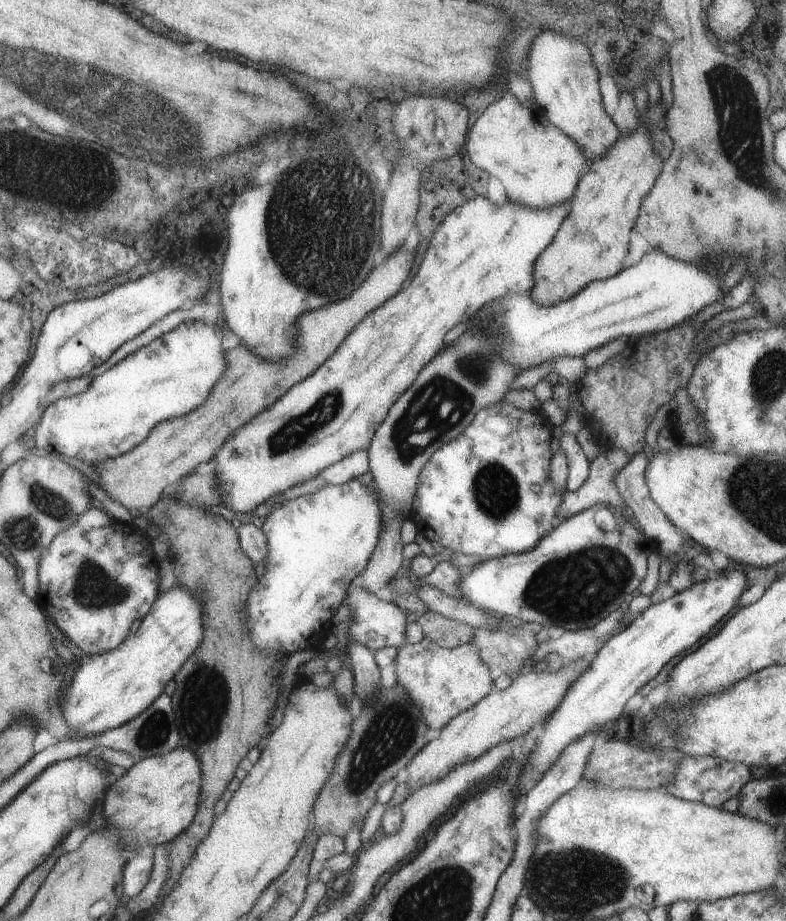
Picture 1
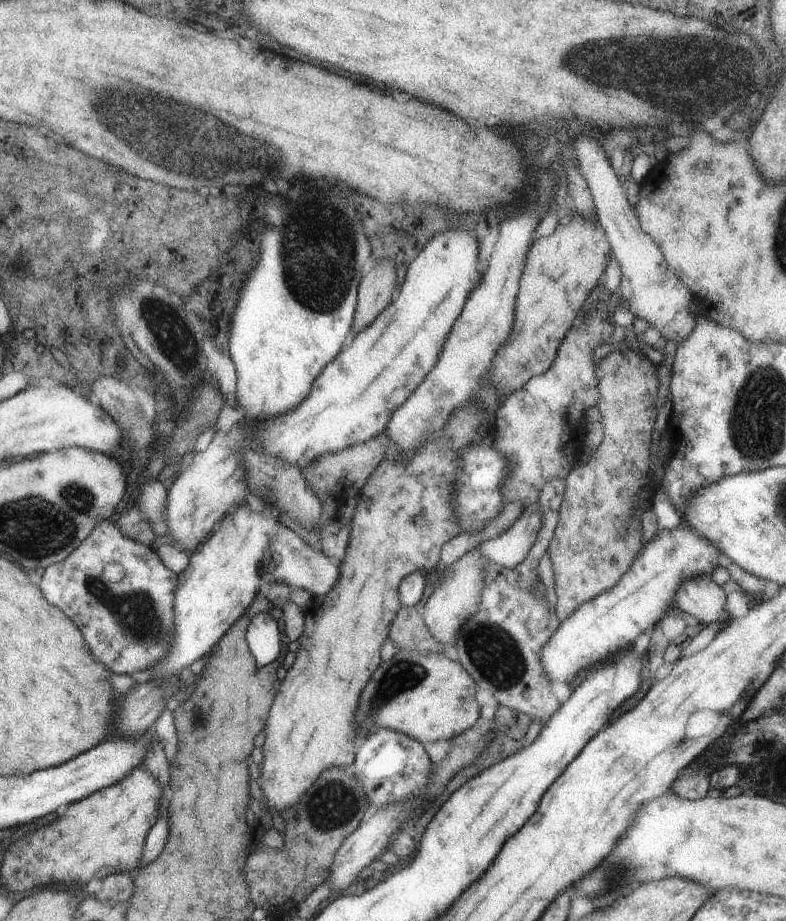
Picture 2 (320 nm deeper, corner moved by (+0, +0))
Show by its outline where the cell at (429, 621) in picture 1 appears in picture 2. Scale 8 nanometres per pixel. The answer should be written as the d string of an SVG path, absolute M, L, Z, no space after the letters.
M401 606L390 624L388 637L399 649L438 653L444 646L437 642L427 630L424 620L414 607Z

